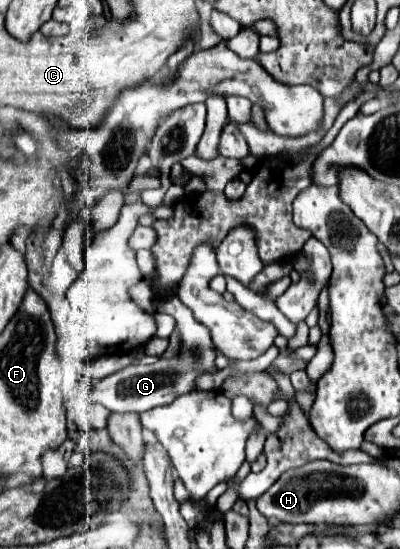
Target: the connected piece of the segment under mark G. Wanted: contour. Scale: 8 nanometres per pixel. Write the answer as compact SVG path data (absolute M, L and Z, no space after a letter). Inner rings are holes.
M168 295L166 299L162 299L158 303L158 311L170 313L176 319L176 331L180 333L180 353L176 353L170 359L158 359L154 365L132 365L100 379L96 387L90 387L88 393L90 401L102 403L108 411L116 411L116 413L126 413L126 411L142 413L158 405L168 405L178 395L192 393L196 377L214 367L216 347L208 333L208 327L198 323L194 319L194 313L186 305L182 305L176 295Z

